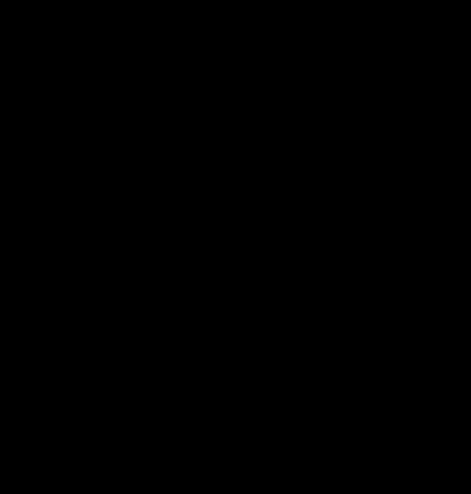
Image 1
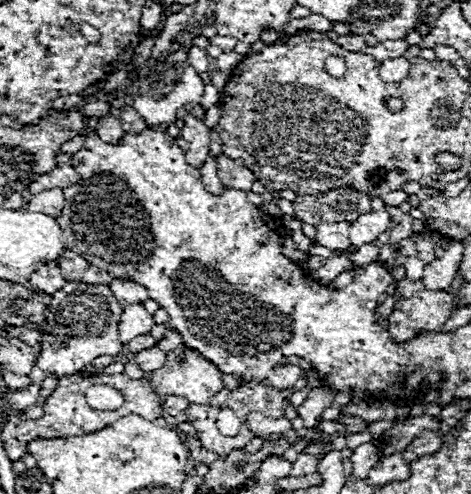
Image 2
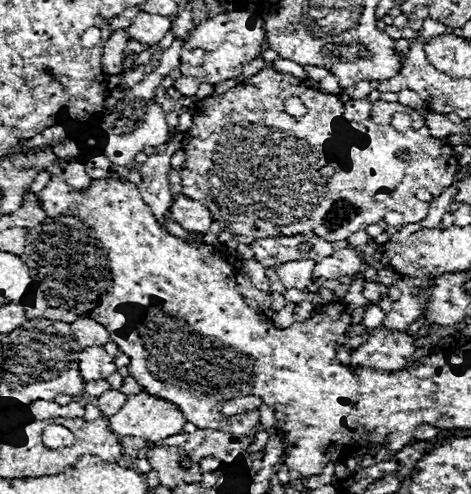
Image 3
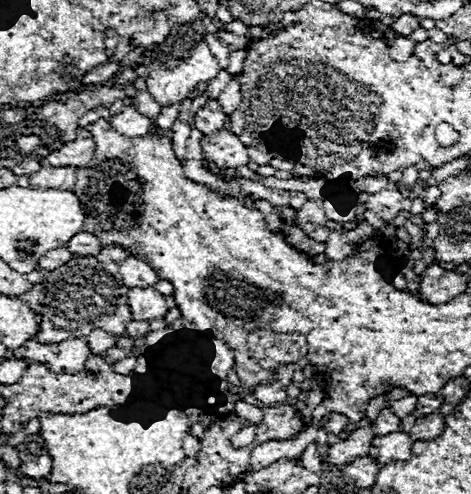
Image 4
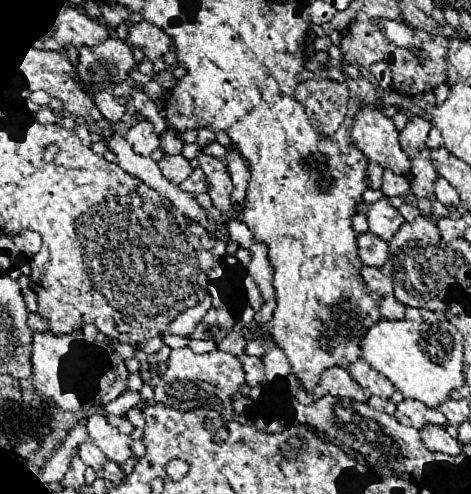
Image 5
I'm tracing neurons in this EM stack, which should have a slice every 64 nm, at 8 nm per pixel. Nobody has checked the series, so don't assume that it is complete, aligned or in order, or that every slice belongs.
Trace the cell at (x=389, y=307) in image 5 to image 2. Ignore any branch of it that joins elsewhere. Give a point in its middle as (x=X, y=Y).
(x=73, y=267)

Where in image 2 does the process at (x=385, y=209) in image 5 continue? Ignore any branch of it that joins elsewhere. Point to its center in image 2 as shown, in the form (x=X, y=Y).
(x=136, y=322)

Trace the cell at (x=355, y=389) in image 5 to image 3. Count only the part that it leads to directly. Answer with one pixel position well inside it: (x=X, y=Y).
(x=30, y=215)

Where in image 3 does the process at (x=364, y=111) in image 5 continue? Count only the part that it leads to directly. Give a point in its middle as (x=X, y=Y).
(x=146, y=418)

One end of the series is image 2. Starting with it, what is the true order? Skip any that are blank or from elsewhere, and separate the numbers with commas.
2, 3, 4, 5

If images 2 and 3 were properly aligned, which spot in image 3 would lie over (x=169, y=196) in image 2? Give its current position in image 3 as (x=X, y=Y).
(x=128, y=235)

